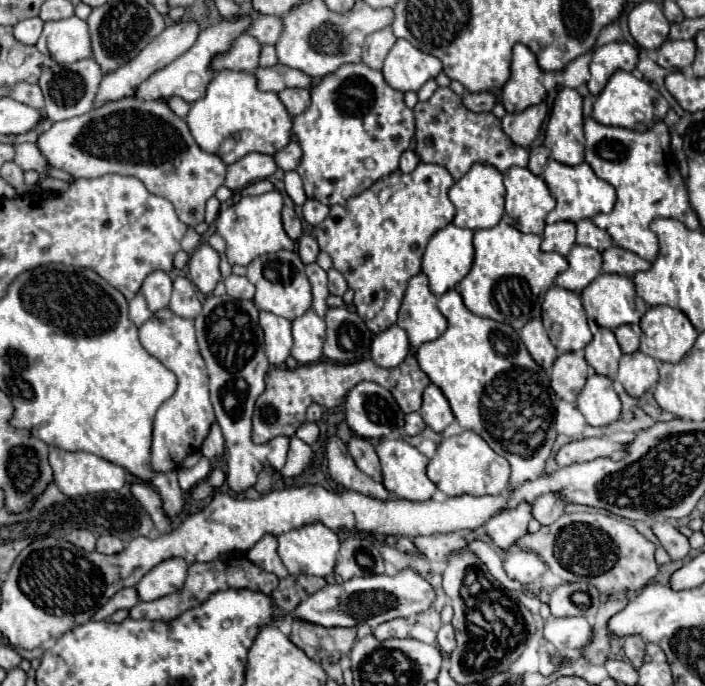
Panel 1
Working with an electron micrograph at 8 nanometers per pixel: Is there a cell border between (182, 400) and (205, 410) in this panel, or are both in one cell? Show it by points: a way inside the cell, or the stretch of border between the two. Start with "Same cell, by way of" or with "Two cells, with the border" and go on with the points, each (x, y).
Same cell, by way of (206, 405)

